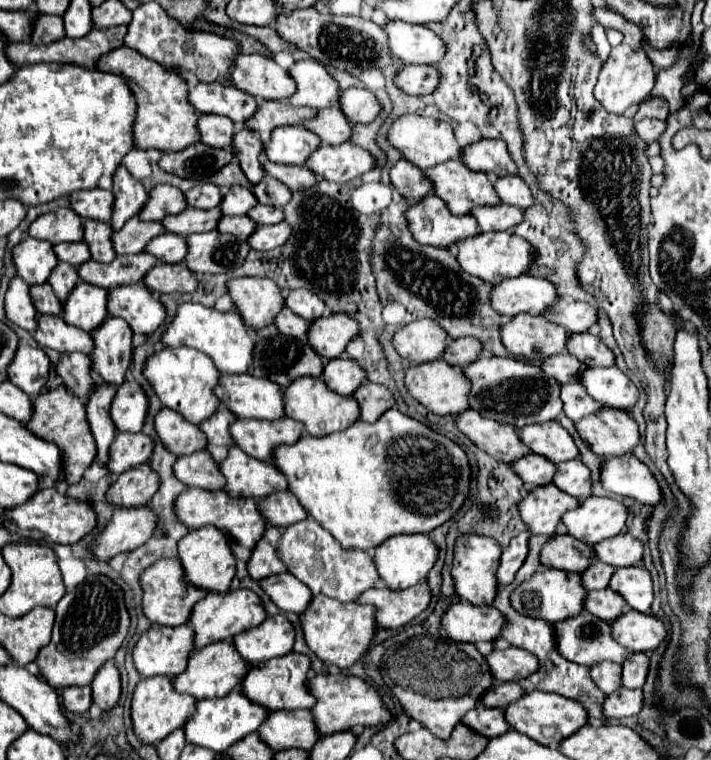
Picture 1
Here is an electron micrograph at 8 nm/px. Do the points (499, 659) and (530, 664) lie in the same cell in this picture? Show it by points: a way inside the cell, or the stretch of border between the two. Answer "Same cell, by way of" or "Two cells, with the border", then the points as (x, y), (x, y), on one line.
Same cell, by way of (518, 667)

